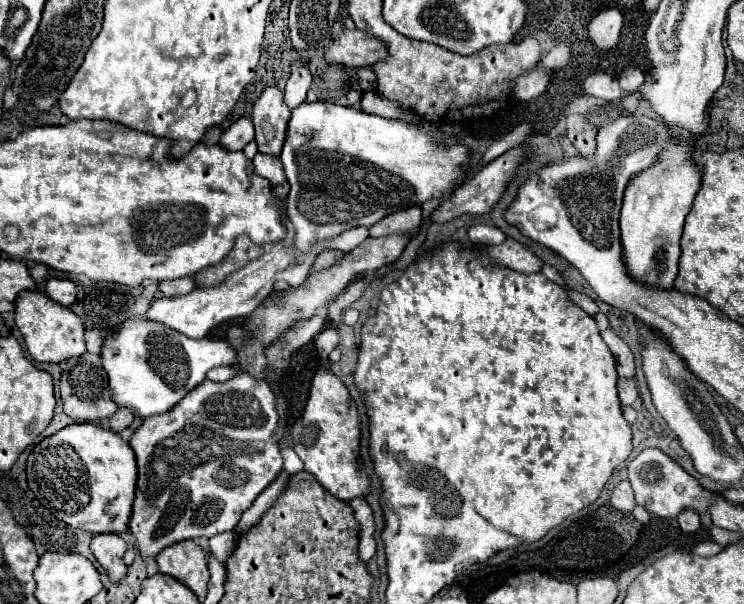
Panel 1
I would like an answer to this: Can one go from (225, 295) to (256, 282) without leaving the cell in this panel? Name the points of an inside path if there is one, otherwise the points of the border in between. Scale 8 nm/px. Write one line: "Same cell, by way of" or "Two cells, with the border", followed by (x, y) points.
Same cell, by way of (251, 288)

